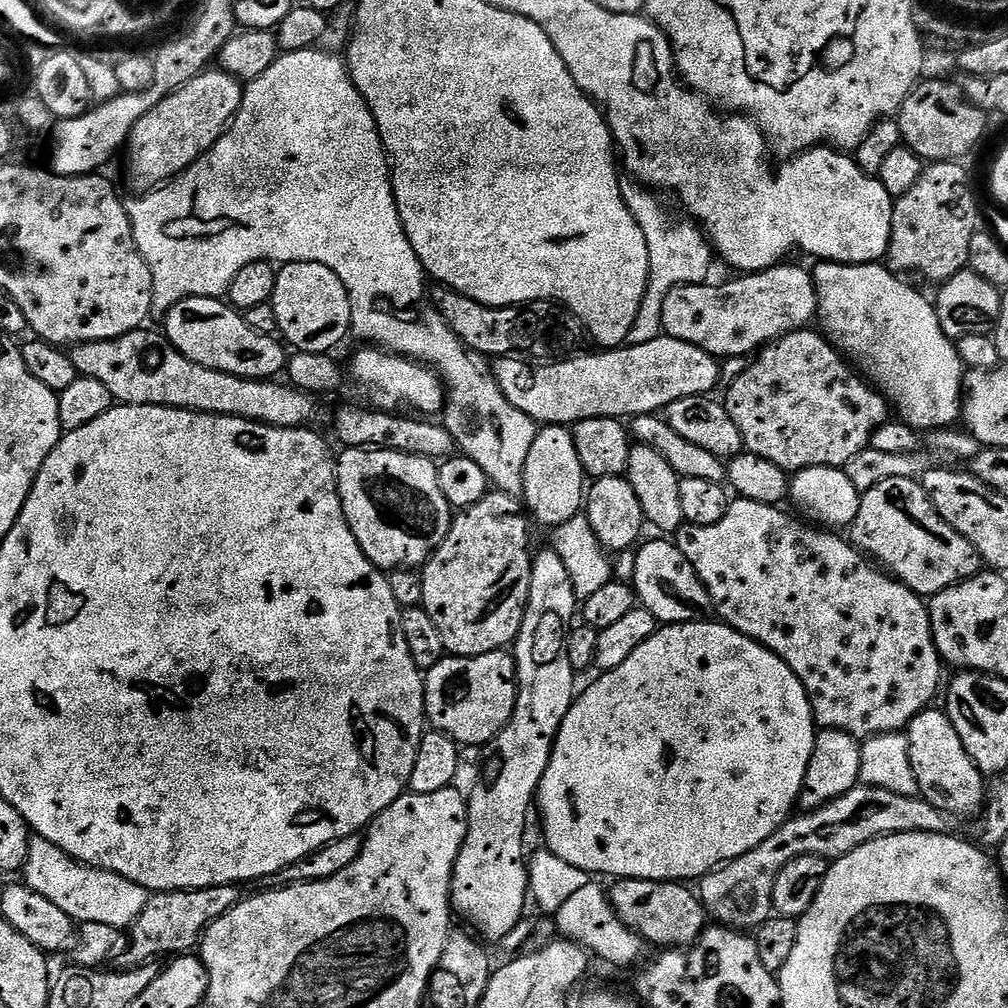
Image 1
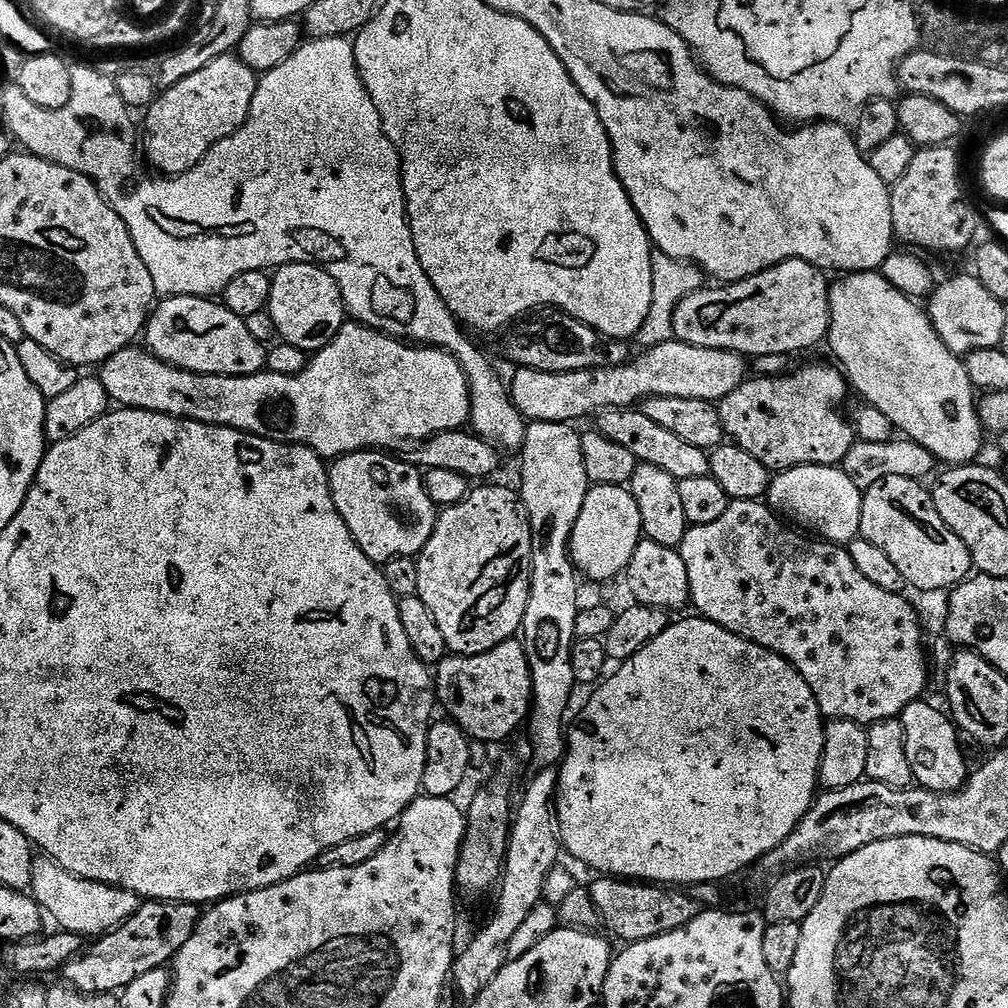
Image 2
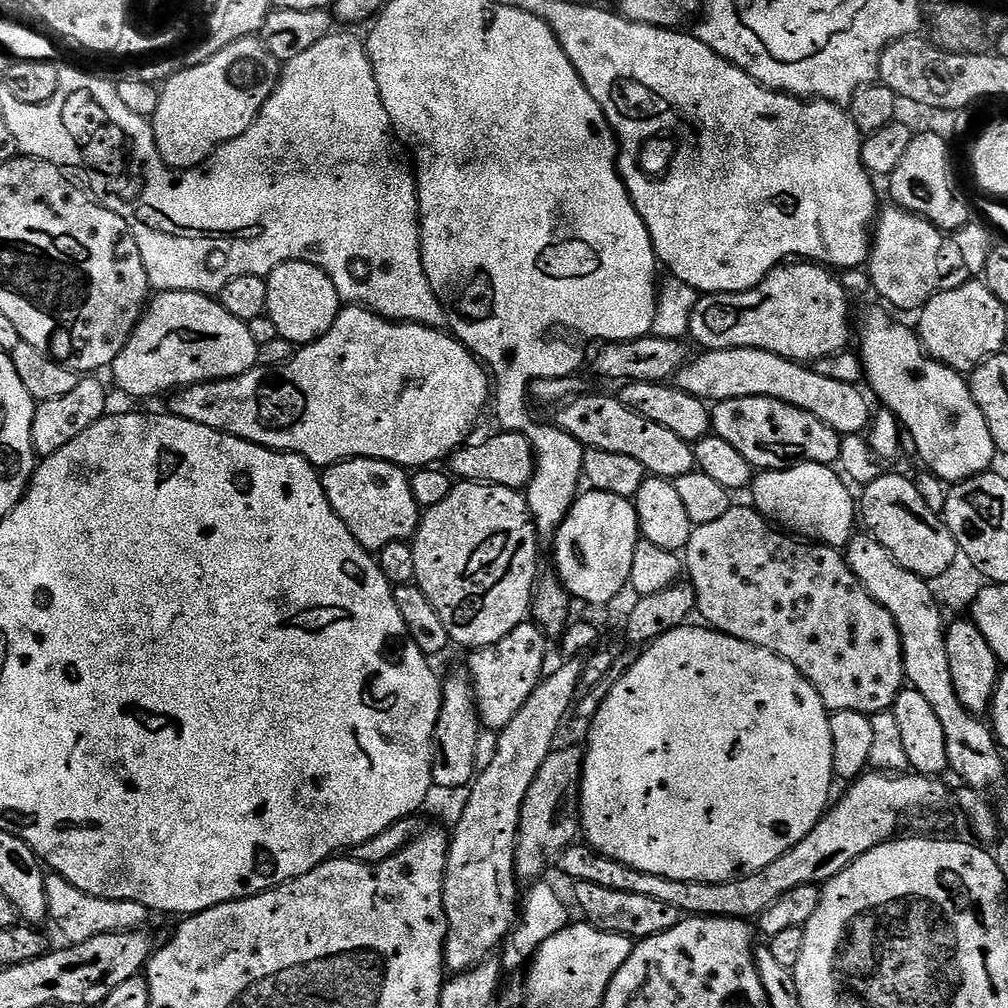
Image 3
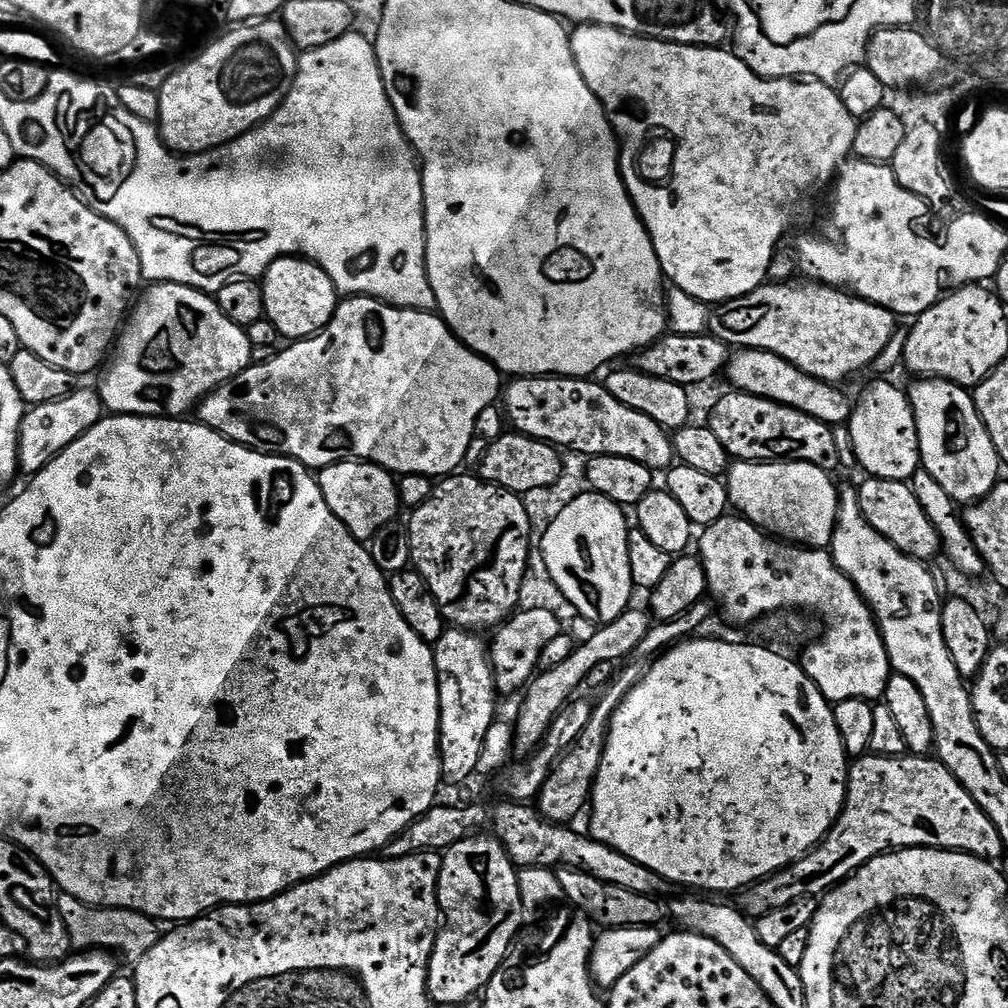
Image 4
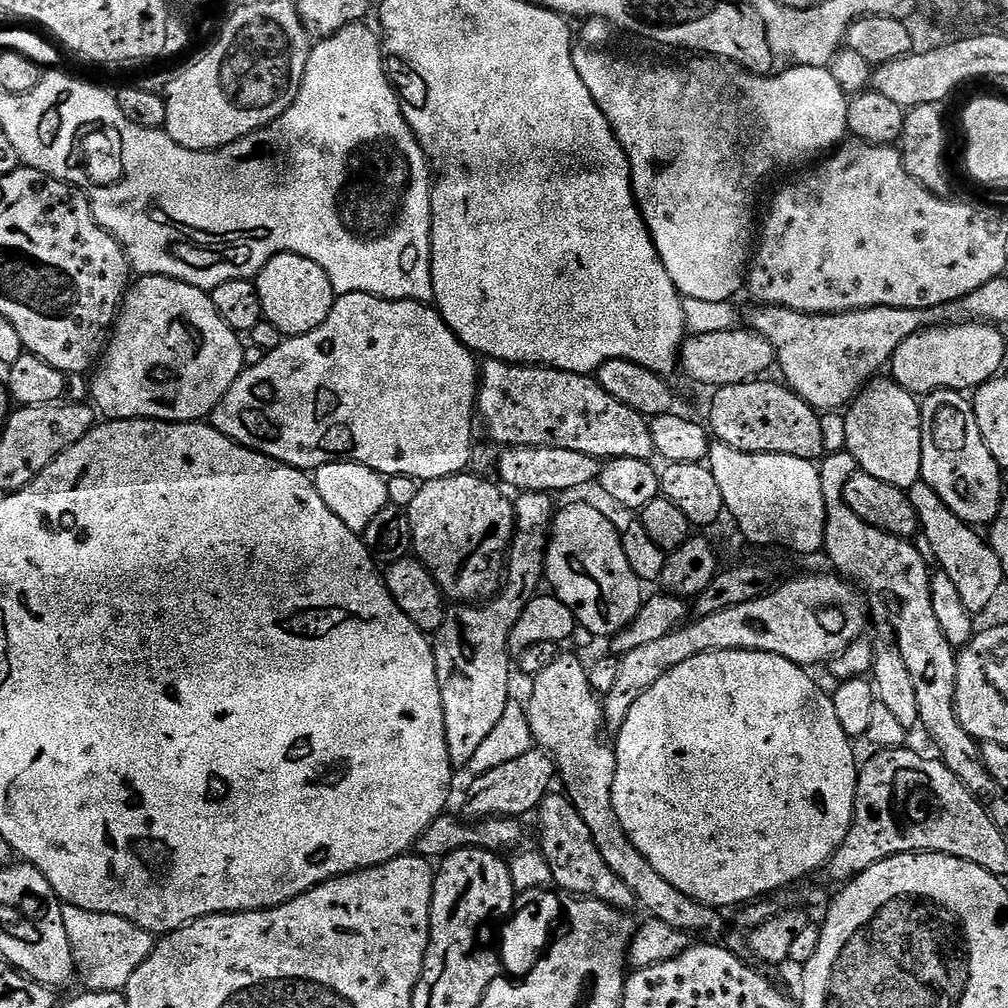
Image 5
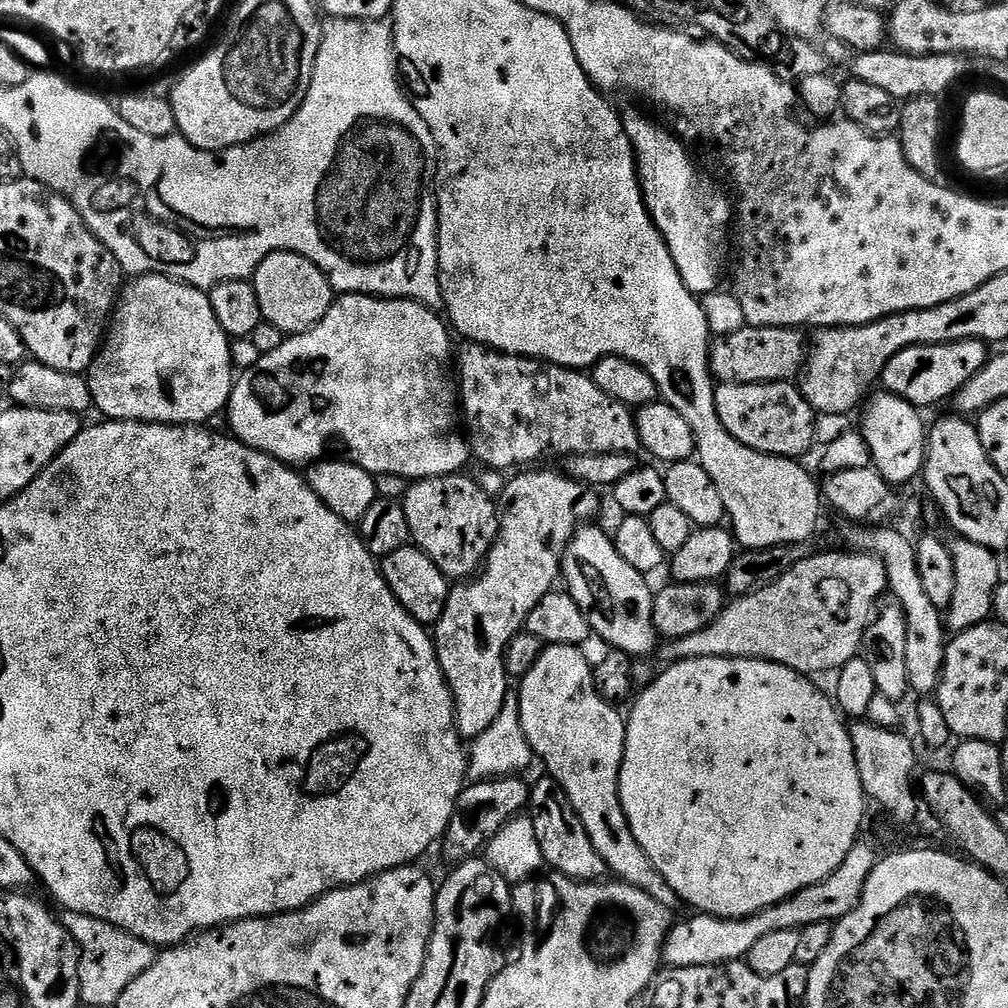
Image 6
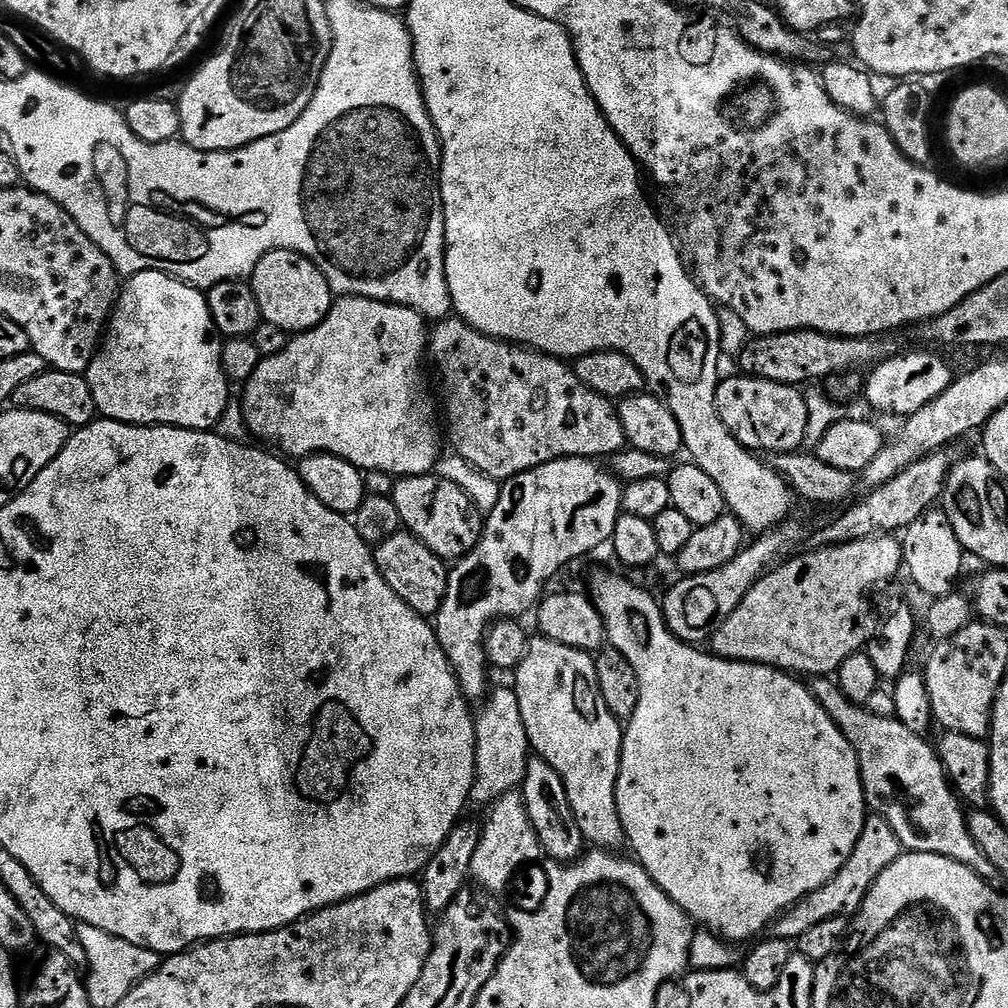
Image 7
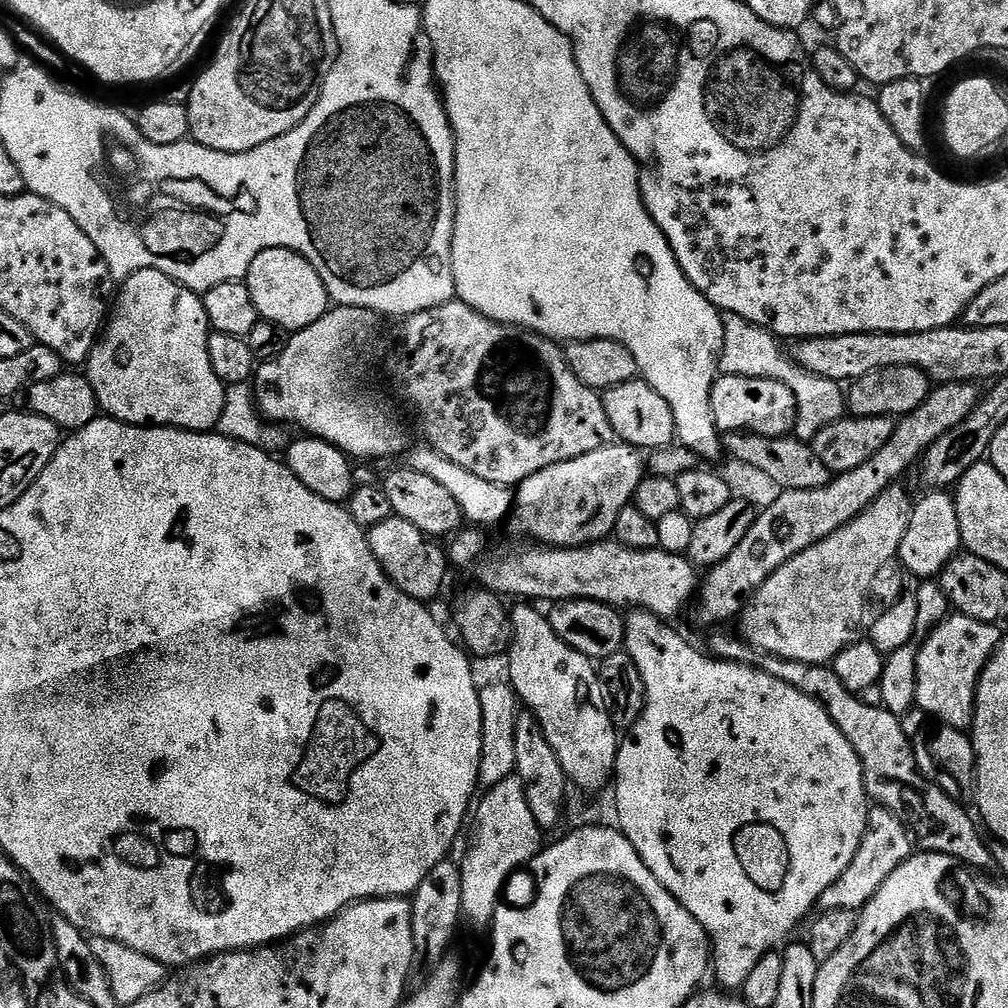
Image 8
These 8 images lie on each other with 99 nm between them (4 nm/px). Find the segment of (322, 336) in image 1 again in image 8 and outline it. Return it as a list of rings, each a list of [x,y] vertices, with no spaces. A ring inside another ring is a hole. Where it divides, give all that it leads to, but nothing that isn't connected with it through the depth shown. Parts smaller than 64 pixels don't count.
[[[289,248],[262,250],[250,266],[246,283],[250,298],[254,298],[254,306],[258,306],[261,320],[269,320],[285,328],[289,334],[300,332],[306,326],[318,322],[318,318],[325,316],[330,307],[328,291],[318,270],[314,270],[306,258]]]

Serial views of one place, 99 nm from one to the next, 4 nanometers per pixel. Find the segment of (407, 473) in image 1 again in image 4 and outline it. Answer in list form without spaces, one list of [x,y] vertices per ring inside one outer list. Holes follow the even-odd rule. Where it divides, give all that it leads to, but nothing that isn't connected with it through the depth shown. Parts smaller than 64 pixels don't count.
[[[355,458],[340,460],[319,469],[320,489],[326,498],[326,506],[343,524],[355,540],[371,541],[372,535],[382,526],[397,519],[396,511],[401,511],[400,489],[393,473],[386,471],[379,464],[369,464]]]

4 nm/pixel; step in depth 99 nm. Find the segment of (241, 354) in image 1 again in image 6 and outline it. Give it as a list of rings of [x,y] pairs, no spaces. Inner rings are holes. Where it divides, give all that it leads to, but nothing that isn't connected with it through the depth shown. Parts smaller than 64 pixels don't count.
[[[137,276],[131,282],[125,283],[122,295],[117,299],[115,309],[110,317],[110,327],[106,332],[106,339],[96,353],[96,361],[88,367],[86,379],[90,386],[90,394],[95,411],[100,411],[101,417],[108,420],[142,420],[145,424],[182,424],[185,426],[204,426],[216,415],[223,413],[228,406],[228,399],[232,393],[234,383],[234,369],[232,366],[232,340],[222,330],[218,318],[214,318],[214,306],[210,306],[208,292],[193,288],[180,280],[172,280],[168,276]]]

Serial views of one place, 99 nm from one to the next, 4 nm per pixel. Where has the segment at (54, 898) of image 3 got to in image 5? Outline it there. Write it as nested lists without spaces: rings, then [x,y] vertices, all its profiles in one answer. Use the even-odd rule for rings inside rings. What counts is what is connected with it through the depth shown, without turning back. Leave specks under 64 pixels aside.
[[[64,904],[62,922],[66,922],[66,938],[70,938],[79,983],[84,983],[89,992],[124,992],[130,978],[134,978],[134,970],[150,958],[158,943],[153,933],[126,918],[82,910],[73,904]]]

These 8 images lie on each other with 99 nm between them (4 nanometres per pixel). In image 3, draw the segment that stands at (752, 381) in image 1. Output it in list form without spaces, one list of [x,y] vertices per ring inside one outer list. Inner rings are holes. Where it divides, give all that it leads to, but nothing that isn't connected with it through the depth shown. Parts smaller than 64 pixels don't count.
[[[751,396],[721,400],[711,409],[712,432],[721,436],[756,470],[779,470],[793,464],[835,465],[840,458],[839,432],[823,424],[814,414],[798,410],[781,400]]]

